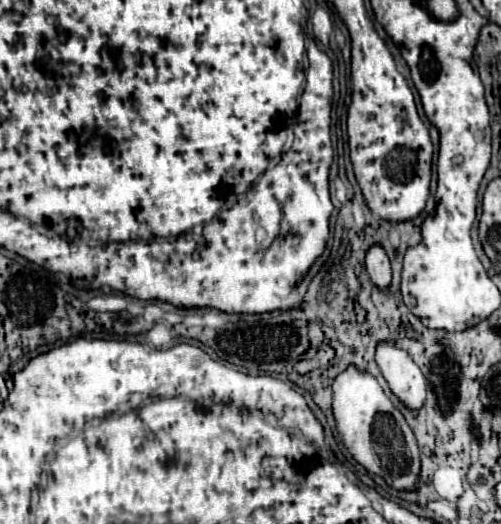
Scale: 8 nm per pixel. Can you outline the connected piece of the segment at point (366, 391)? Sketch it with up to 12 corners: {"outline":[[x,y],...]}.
{"outline":[[374,377],[334,381],[348,453],[398,491],[414,491],[420,451]]}

